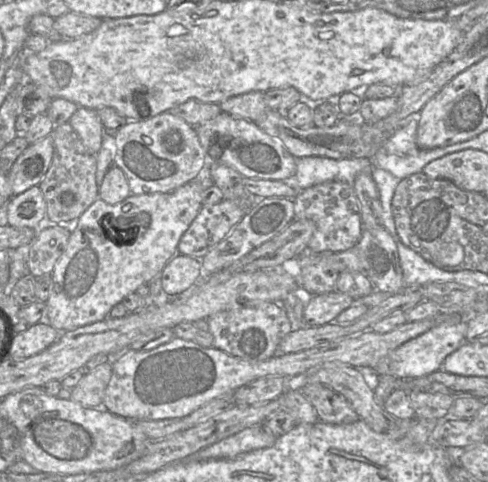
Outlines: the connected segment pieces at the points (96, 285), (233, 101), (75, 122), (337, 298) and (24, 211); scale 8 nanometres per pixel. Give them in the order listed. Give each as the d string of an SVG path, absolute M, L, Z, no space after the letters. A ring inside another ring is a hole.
M205 171L193 181L168 193L131 194L115 205L107 204L98 197L71 225L67 247L51 272L52 289L46 301L45 320L40 322L46 322L62 333L108 317L113 306L161 273L168 261L178 253L182 235L202 208L202 193L212 185L213 180ZM126 204L130 204L131 208L124 212L122 208Z
M251 91L233 96L219 103L224 113L256 122L269 109L264 100L264 93Z
M79 107L68 122L77 132L87 150L91 154L97 154L103 137L103 126L97 110Z
M338 290L311 296L303 310L304 326L316 327L333 323L355 300Z
M32 186L8 201L7 223L36 230L46 223L46 202L39 186Z

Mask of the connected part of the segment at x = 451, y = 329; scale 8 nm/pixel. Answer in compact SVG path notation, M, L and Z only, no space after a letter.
M447 318L420 336L404 343L384 357L374 368L375 375L388 374L400 380L427 376L442 368L445 359L466 342L467 320Z

